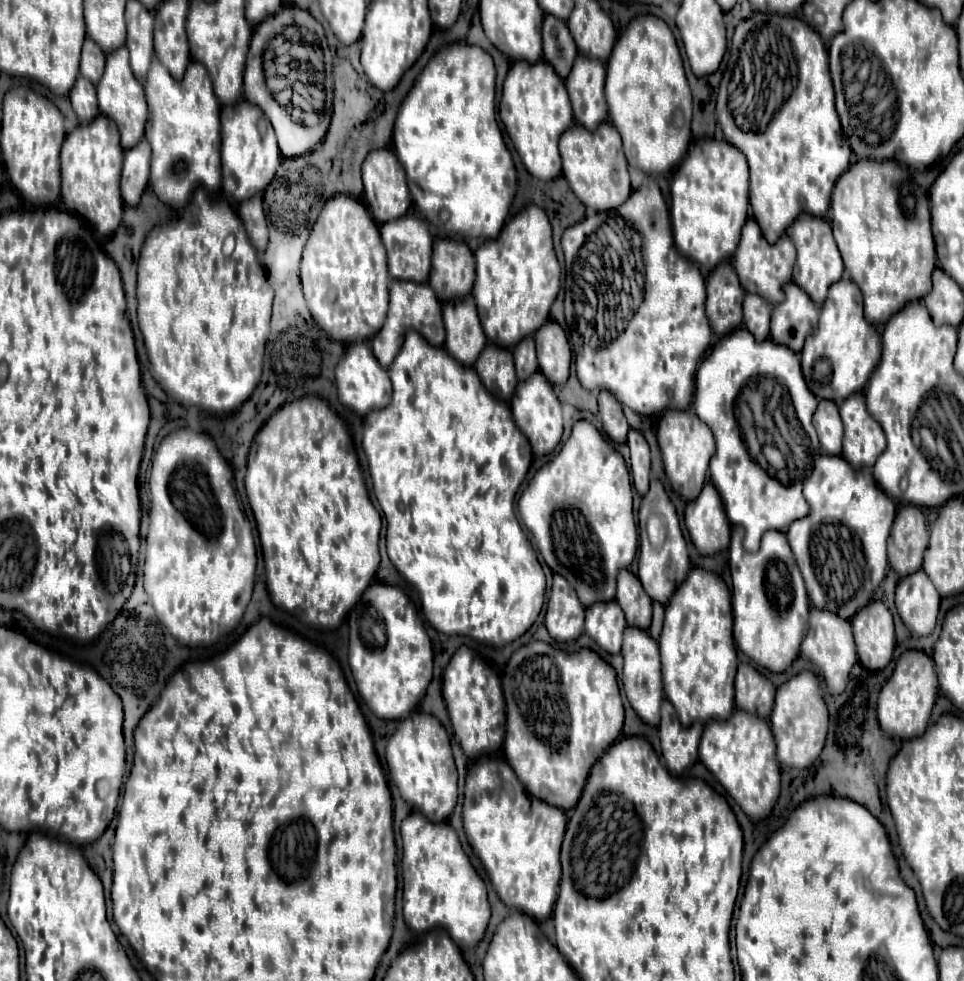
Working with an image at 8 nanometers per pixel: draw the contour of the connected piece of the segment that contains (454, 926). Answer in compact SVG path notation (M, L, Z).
M412 811L400 827L404 853L404 919L416 933L426 933L434 927L444 927L460 949L476 945L488 925L490 905L486 885L468 861L456 831L450 823L432 823L422 813Z

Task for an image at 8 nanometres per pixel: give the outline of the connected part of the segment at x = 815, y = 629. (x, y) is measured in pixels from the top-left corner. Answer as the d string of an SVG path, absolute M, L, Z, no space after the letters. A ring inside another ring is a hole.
M810 607L810 627L808 633L804 635L800 653L816 665L818 673L826 679L828 689L832 693L842 693L848 683L848 673L852 665L858 661L850 621L842 621L842 617L834 617L834 613L826 613L826 609Z

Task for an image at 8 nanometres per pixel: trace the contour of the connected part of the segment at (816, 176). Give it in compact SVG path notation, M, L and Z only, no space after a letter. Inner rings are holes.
M754 13L736 27L736 39L732 43L734 53L744 53L746 49L756 51L756 63L752 65L756 67L756 77L760 73L760 83L784 83L784 97L782 93L770 93L768 97L782 99L782 107L766 107L766 117L772 119L766 123L768 127L760 123L760 129L742 131L728 107L728 83L732 81L732 69L744 67L734 61L734 65L730 65L722 77L716 115L724 131L724 139L736 145L748 159L752 213L766 239L774 243L802 211L820 217L828 213L832 187L842 171L848 169L852 149L842 133L842 125L834 109L834 87L826 57L828 49L822 43L822 37L818 37L818 33L814 33L806 21L800 21L796 15L786 19L770 13Z

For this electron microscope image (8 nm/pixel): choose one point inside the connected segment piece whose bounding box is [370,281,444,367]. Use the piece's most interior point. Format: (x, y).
(412, 306)

